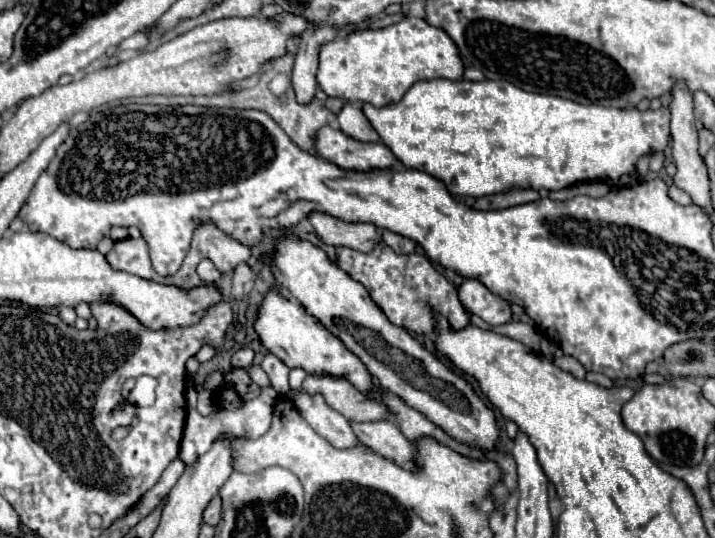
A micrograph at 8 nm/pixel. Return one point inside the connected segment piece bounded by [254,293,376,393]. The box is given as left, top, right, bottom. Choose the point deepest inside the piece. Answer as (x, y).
(298, 340)

